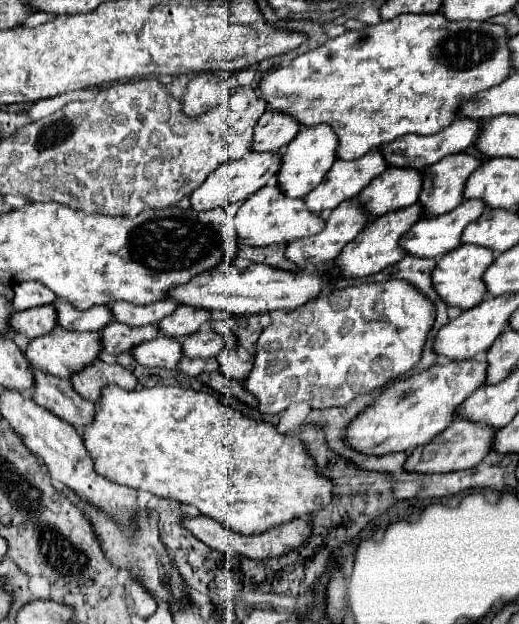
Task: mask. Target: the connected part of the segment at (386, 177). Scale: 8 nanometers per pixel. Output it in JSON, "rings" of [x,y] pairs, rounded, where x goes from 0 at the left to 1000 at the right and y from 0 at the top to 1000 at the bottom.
{"rings":[[[746,269],[688,314],[688,324],[715,346],[738,346],[800,327],[803,308],[811,308],[811,272]]]}

